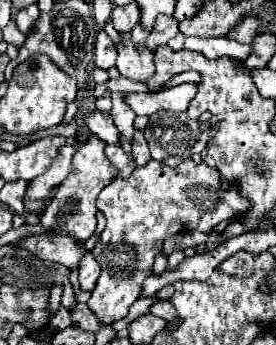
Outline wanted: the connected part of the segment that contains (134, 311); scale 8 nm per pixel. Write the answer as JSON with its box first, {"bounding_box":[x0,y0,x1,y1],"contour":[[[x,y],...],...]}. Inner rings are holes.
{"bounding_box":[112,297,158,329],"contour":[[[148,297],[146,299],[138,299],[135,301],[129,309],[128,315],[119,321],[116,321],[112,327],[114,329],[124,329],[139,316],[142,316],[149,312],[150,307],[158,301],[157,297]],[[139,300],[139,301],[138,301]]]}

